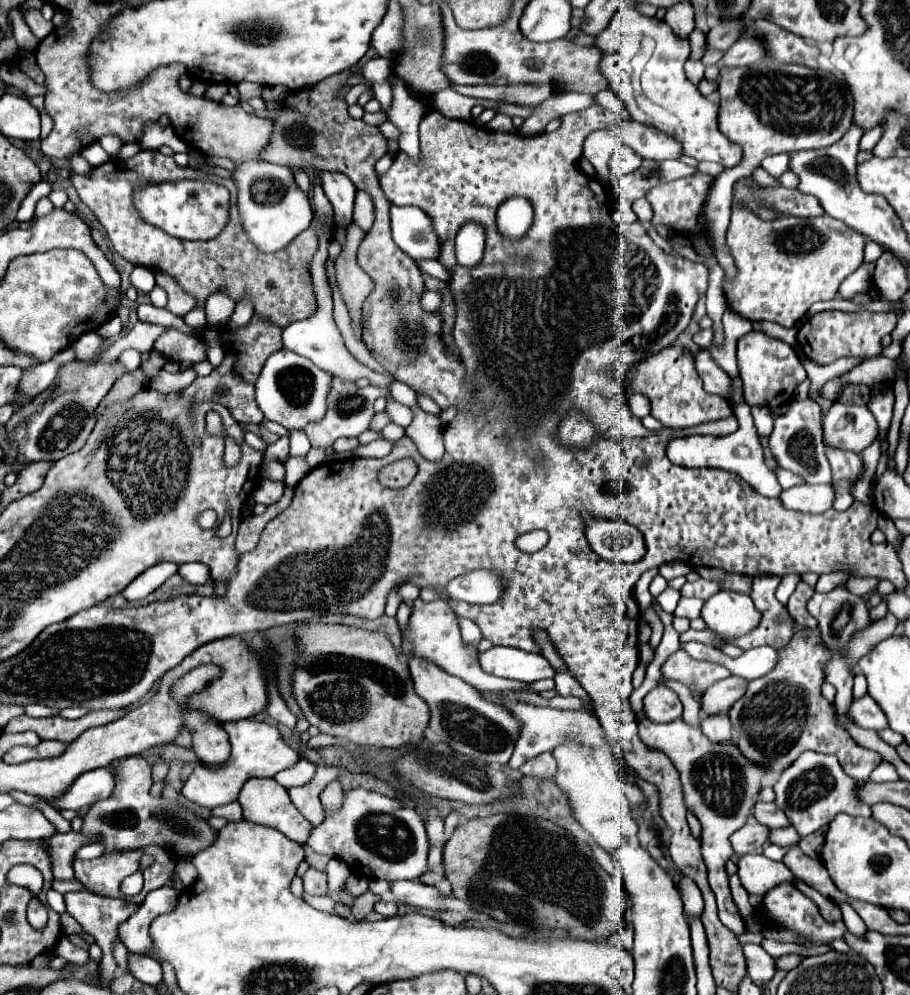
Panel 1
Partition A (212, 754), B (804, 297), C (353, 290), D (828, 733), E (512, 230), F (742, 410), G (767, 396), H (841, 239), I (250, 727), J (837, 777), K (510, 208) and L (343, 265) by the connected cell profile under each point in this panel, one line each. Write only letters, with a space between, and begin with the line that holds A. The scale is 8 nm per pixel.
A
B H
C L
D
E K
F
G
I
J

